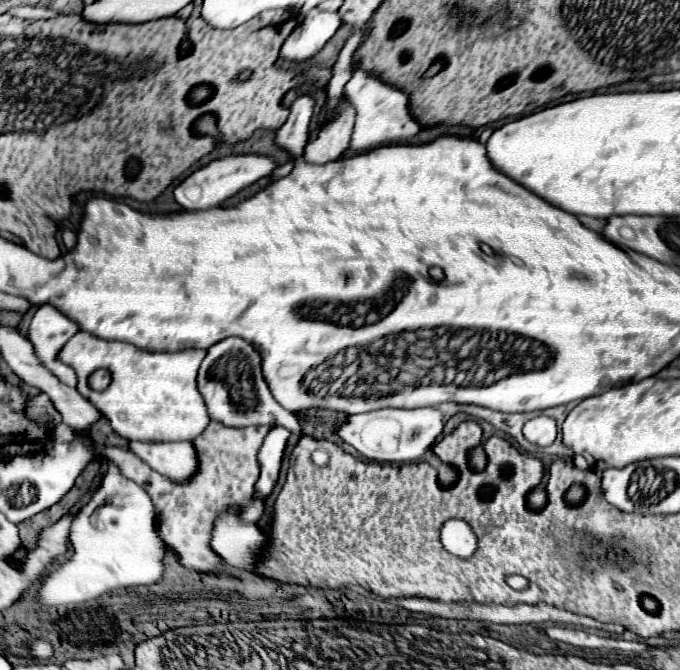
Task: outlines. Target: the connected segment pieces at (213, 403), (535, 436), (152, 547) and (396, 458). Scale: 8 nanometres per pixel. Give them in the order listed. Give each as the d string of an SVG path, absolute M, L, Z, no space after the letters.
M227 337L211 345L207 357L201 363L197 385L207 403L209 415L215 421L221 421L229 427L283 425L291 433L301 433L301 425L297 423L293 413L289 413L277 401L273 401L261 373L261 355L251 347L251 343L247 343L241 337Z
M545 415L533 417L531 421L525 423L523 435L525 435L527 441L531 441L531 443L535 443L539 447L547 447L547 445L551 445L555 441L555 435L557 435L555 419L545 417Z
M107 461L107 473L101 479L101 485L93 491L91 499L83 505L83 509L74 519L69 540L75 554L59 569L49 573L39 589L39 603L45 607L83 603L87 599L95 599L95 597L109 593L113 589L119 589L119 587L149 585L149 583L157 583L163 577L161 559L163 559L165 545L163 545L161 537L157 535L155 507L153 507L149 495L135 481L123 477L119 467L113 461Z
M421 407L421 409L377 409L369 413L349 415L347 421L339 425L337 435L371 461L403 463L403 461L417 461L435 443L441 431L443 431L443 415L433 407Z

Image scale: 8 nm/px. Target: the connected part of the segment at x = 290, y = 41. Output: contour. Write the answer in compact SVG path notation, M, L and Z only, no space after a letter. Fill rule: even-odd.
M311 9L305 19L295 27L281 47L281 57L289 61L305 61L313 57L335 35L341 25L337 11Z

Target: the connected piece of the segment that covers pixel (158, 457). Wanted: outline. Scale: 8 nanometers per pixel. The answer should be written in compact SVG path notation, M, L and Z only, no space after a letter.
M131 441L129 449L153 471L169 477L173 483L189 480L198 467L197 453L189 441L175 443Z

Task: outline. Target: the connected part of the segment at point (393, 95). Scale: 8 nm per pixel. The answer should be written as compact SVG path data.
M355 71L351 75L345 85L345 95L357 109L357 123L349 145L349 149L353 151L371 151L391 143L407 143L421 131L421 127L409 113L409 97L401 89L387 85L367 71Z

